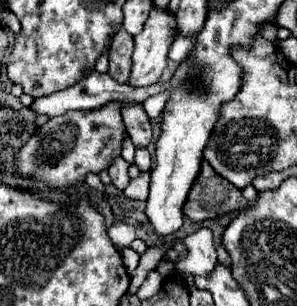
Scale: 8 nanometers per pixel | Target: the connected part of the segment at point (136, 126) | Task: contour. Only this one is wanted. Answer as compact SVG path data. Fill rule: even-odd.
M128 103L122 109L122 117L124 117L126 131L128 131L134 147L136 149L148 147L150 141L152 141L152 125L150 125L150 119L148 119L146 111L142 109L142 105Z

